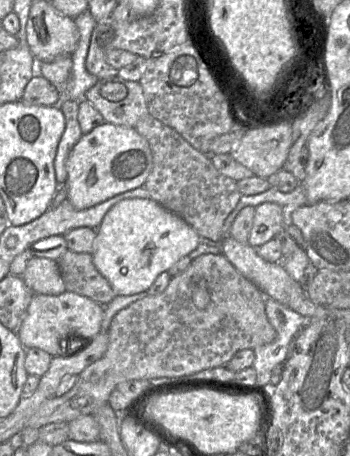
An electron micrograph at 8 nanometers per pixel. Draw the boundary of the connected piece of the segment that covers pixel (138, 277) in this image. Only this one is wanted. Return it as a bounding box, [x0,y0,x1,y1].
[93,198,199,296]

